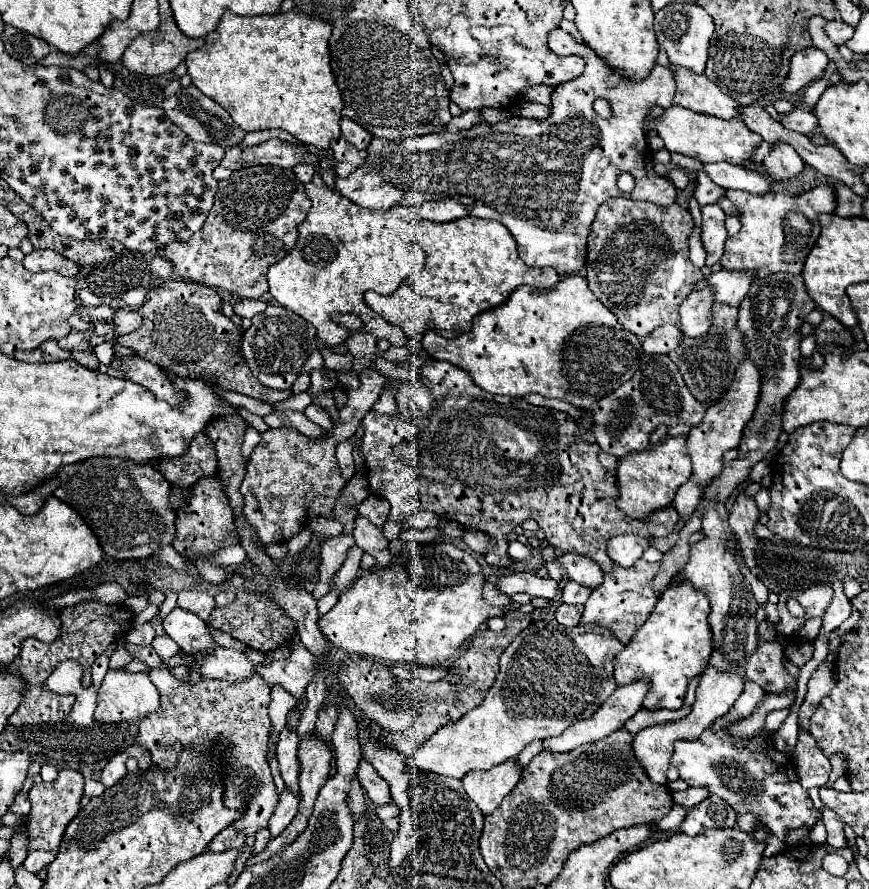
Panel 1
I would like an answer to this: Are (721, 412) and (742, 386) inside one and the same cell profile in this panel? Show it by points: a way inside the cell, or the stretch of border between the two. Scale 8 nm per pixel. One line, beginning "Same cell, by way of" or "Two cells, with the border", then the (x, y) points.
Same cell, by way of (734, 402)

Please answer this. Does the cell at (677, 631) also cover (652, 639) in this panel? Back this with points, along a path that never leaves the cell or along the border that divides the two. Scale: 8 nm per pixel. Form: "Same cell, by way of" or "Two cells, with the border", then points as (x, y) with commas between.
Same cell, by way of (664, 631)

